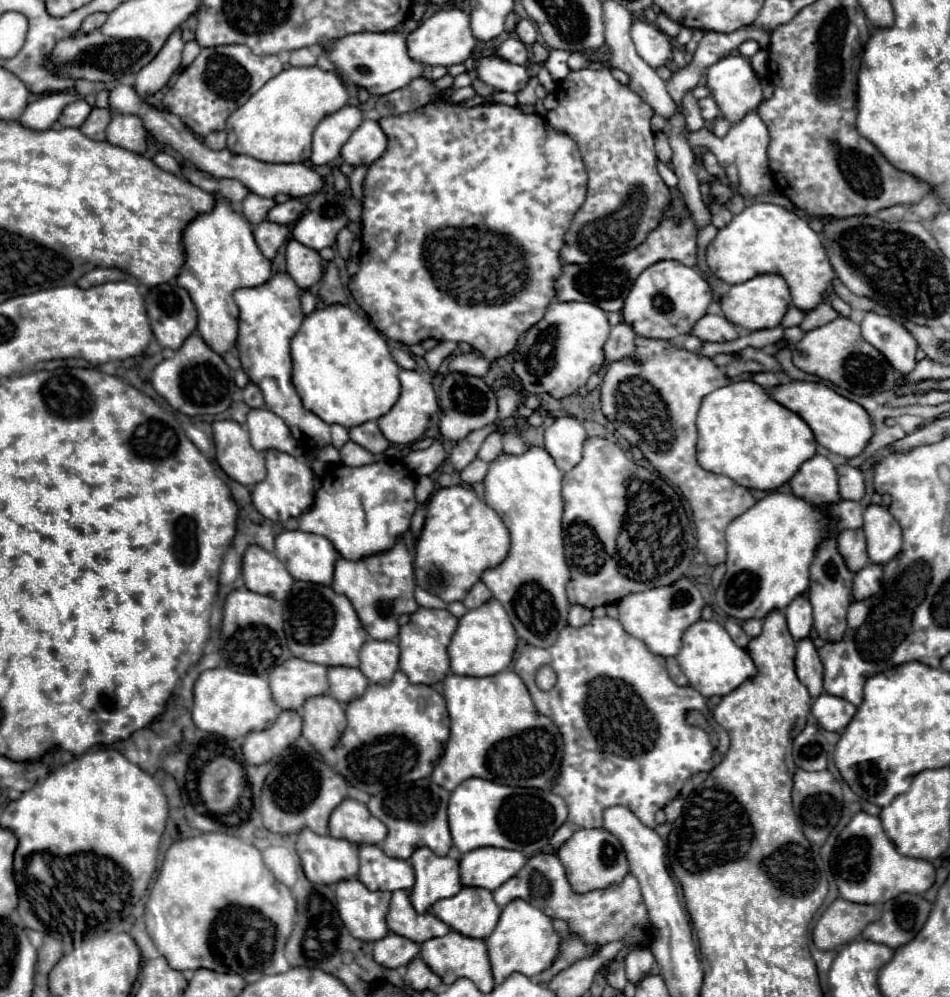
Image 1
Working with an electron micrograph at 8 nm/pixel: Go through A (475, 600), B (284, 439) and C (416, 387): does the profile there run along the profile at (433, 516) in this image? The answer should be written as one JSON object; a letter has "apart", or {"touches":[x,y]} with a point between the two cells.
{"A":{"touches":[470,589]},"B":"apart","C":"apart"}

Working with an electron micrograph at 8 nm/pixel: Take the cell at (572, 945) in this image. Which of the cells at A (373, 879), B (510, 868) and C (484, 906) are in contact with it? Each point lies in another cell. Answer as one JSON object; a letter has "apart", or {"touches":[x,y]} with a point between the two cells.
{"A":"apart","B":"apart","C":"apart"}

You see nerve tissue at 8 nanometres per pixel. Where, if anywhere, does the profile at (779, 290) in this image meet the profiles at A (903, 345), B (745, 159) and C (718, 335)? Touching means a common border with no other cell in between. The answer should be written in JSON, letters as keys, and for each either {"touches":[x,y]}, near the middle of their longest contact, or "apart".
{"A":"apart","B":"apart","C":{"touches":[729,320]}}

